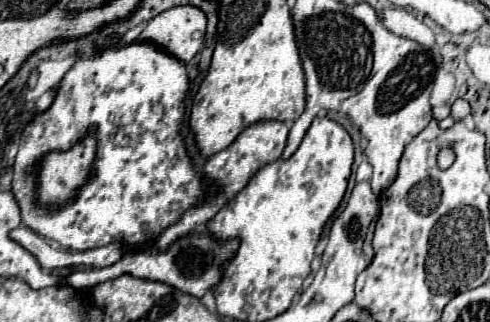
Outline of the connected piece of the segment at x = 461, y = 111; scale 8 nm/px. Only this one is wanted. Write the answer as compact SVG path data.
M458 98L458 100L452 104L452 112L450 112L450 116L452 116L456 122L460 122L460 120L464 120L466 116L470 116L470 112L472 112L470 104L468 104L464 98Z

